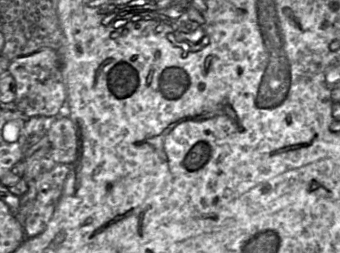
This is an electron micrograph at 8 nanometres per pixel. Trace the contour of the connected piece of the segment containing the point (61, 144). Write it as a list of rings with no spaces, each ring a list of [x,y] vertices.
[[[66,113],[48,119],[46,135],[51,147],[59,151],[59,163],[71,165],[77,155],[77,131]]]

